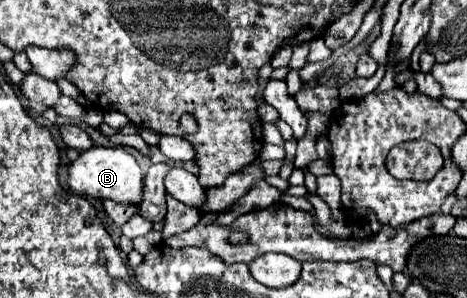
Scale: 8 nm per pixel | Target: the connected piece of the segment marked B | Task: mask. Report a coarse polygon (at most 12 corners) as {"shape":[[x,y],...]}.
{"shape":[[121,147],[83,151],[71,191],[139,203],[143,175]]}

